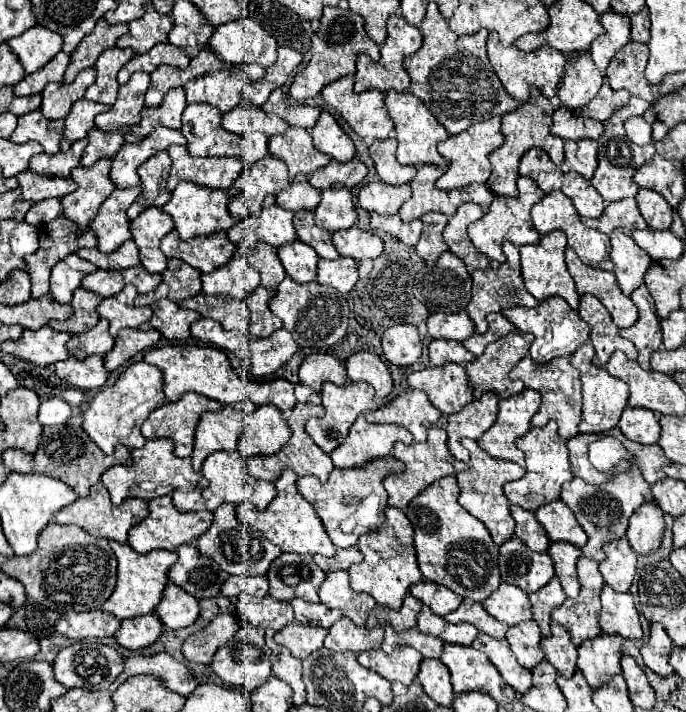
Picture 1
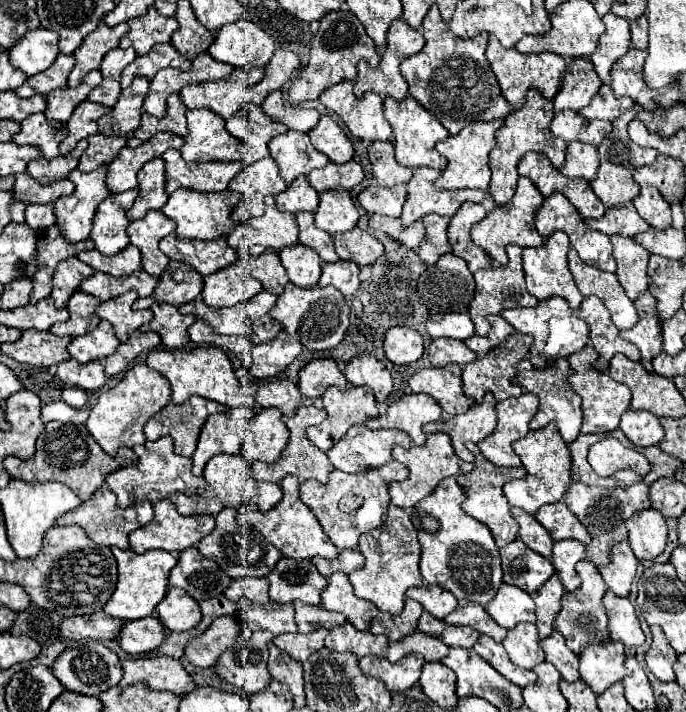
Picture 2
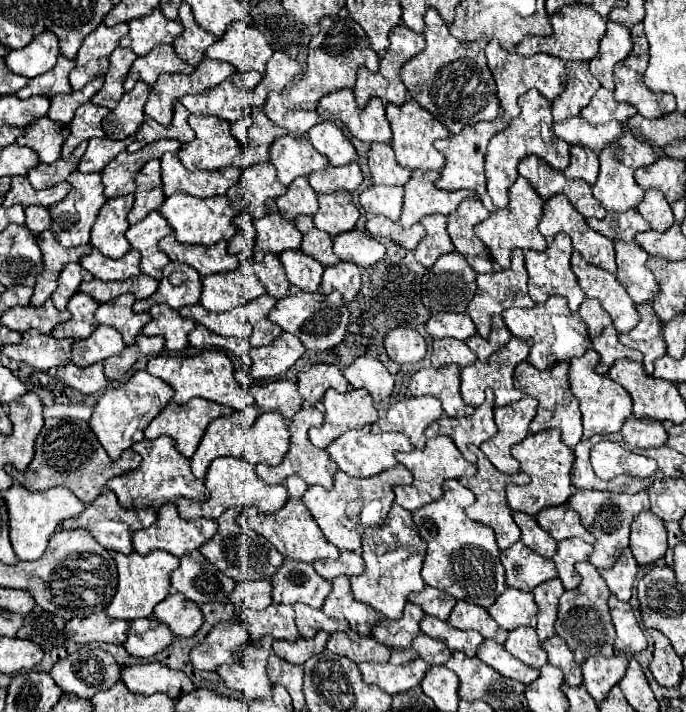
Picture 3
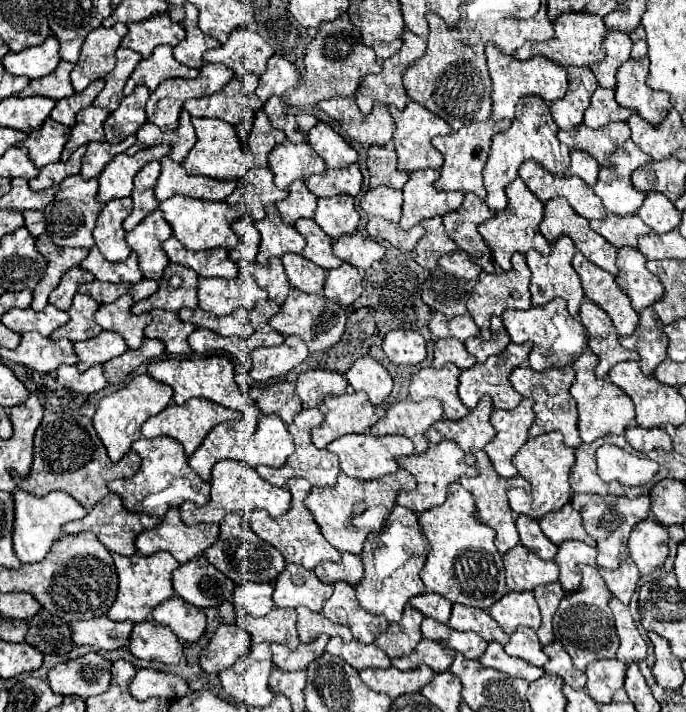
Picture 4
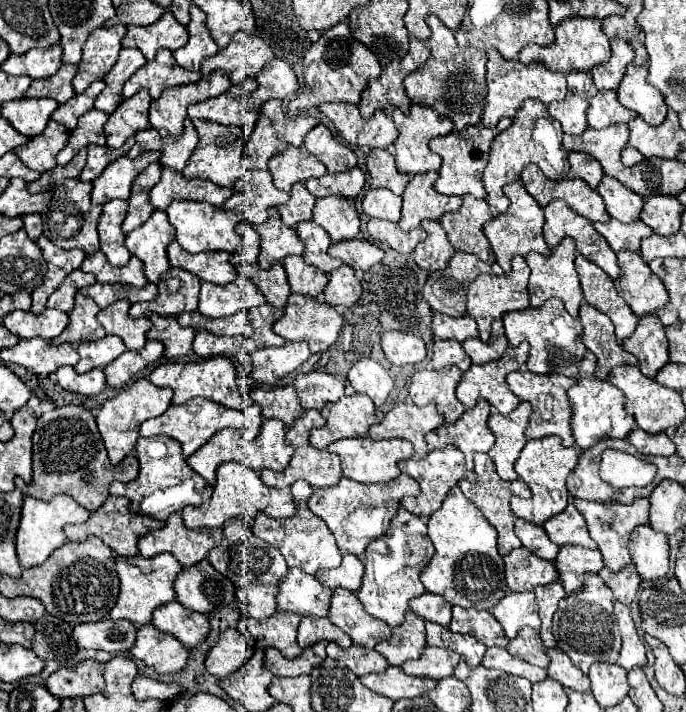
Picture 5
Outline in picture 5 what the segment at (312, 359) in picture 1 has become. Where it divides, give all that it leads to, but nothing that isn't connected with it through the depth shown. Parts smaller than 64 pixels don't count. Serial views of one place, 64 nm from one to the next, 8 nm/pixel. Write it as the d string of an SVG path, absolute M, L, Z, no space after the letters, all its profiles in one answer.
M326 372L298 374L294 380L304 410L322 410L326 402L336 402L344 396L344 382Z

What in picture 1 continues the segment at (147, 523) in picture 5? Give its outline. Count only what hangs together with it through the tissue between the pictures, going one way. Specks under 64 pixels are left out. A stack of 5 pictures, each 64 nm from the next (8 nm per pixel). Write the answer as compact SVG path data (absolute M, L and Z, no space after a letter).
M102 482L94 484L90 488L90 494L86 498L78 498L72 504L68 504L68 508L62 508L60 512L56 512L56 516L52 516L52 522L58 524L74 524L80 526L82 530L86 530L88 534L96 536L96 538L108 538L108 540L116 540L116 542L126 542L128 530L136 524L140 524L144 520L144 516L148 516L148 502L144 500L124 500L124 504L114 506L110 502L110 494L104 488Z

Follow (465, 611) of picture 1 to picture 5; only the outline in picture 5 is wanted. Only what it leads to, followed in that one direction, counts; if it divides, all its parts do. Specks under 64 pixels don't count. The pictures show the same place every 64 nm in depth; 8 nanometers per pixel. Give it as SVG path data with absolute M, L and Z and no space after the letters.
M454 606L450 630L476 636L486 646L502 646L502 648L508 646L508 638L504 636L504 630L488 610Z

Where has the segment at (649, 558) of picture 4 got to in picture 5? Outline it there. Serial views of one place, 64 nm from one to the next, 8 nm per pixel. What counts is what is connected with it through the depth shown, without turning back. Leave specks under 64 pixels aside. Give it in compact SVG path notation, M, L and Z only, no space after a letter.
M644 524L632 532L628 548L630 548L632 562L636 564L636 570L642 580L658 580L666 576L668 572L668 536L664 536L664 532L656 532L650 524Z

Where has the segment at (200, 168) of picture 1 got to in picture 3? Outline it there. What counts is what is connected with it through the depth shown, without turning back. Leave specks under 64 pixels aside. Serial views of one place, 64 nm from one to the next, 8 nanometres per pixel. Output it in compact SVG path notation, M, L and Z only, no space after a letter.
M176 152L164 154L160 162L162 162L164 196L172 196L174 192L188 192L200 198L222 196L230 186L238 182L240 176L238 168L222 168L220 172L188 172L180 164Z

